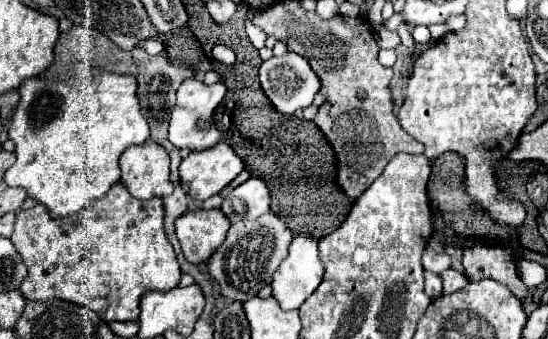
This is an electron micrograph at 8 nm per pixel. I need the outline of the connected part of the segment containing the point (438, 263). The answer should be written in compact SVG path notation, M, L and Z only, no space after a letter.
M426 247L424 257L422 257L422 265L424 265L426 271L432 271L436 275L442 275L450 267L450 255L446 255L446 253L438 255L430 247Z

